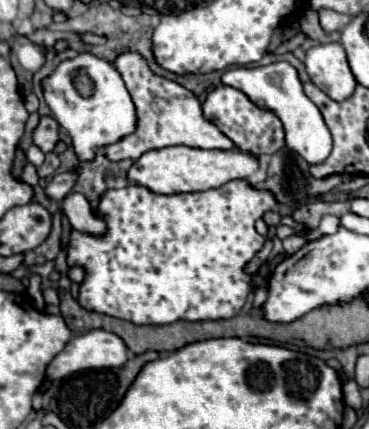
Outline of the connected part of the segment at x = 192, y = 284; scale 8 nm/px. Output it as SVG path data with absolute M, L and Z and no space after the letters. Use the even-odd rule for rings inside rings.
M245 179L229 181L219 189L171 195L155 194L137 184L109 189L109 197L101 197L97 209L109 225L107 235L89 237L79 231L71 233L67 261L85 269L85 281L79 289L81 307L137 325L235 317L243 309L253 283L245 267L265 243L255 231L255 221L273 207L273 197L251 189Z

